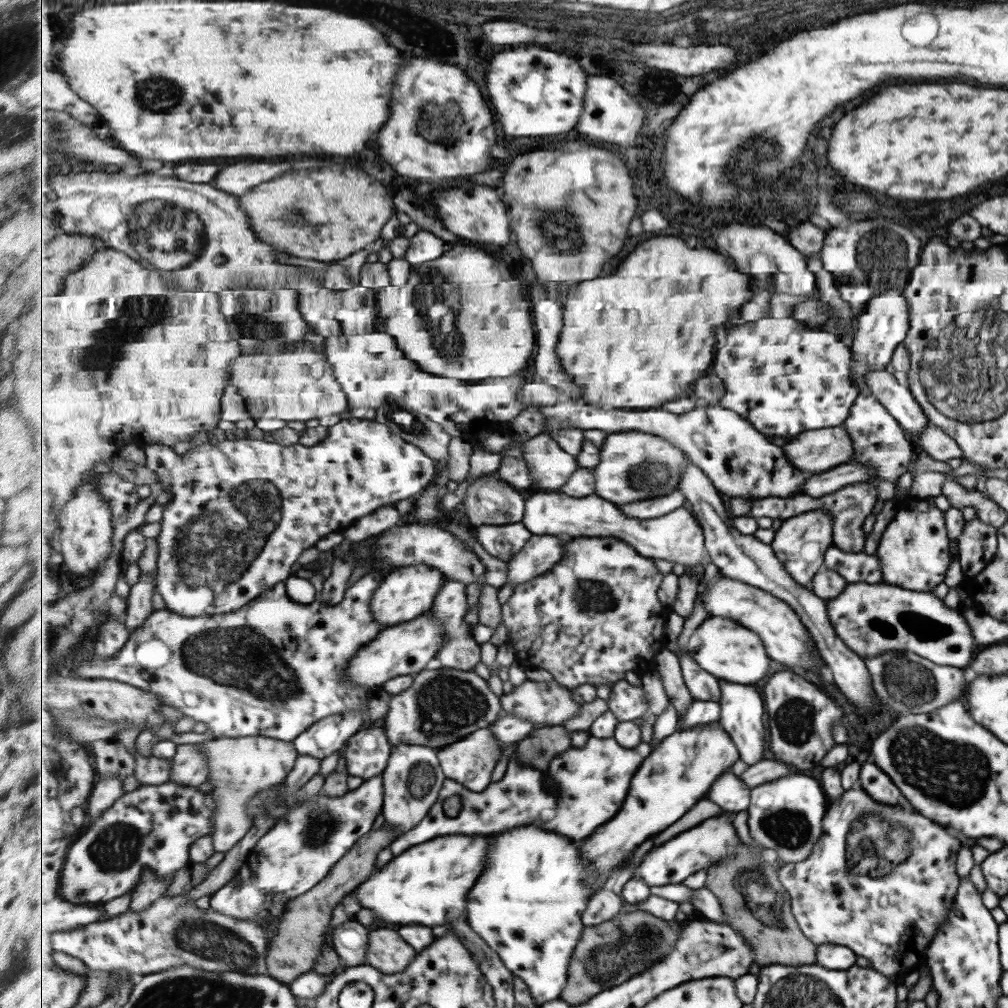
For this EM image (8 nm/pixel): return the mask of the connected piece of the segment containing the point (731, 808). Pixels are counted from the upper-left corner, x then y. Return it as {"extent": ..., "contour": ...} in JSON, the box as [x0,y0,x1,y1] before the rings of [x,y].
{"extent":[707,771,751,814],"contour":[[[729,771],[725,772],[714,784],[707,798],[721,807],[723,811],[735,814],[747,811],[747,808],[750,807],[751,790],[741,776]]]}

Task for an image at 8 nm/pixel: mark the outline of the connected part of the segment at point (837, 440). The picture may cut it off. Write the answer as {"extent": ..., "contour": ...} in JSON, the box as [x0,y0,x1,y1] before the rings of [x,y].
{"extent":[783,425,853,475],"contour":[[[841,425],[800,432],[783,449],[805,475],[829,471],[831,467],[849,463],[853,456],[851,437]]]}

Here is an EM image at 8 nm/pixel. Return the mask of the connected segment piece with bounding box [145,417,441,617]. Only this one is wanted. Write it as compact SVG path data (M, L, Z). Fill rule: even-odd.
M353 418L339 421L330 428L325 440L309 448L300 442L291 446L285 446L277 442L254 440L249 438L228 440L226 438L216 444L202 443L198 447L189 449L184 455L177 454L172 447L164 444L153 444L145 447L147 467L158 476L158 482L163 489L172 494L171 500L164 505L162 514L162 528L155 538L158 542L157 592L165 598L169 610L181 614L181 616L213 616L213 614L229 614L243 608L243 604L249 604L251 600L259 598L259 594L271 590L275 584L287 580L291 576L291 566L297 563L305 550L313 548L323 536L331 532L344 531L355 522L379 511L379 508L393 505L399 500L418 498L427 488L437 480L441 469L439 463L431 460L427 453L418 445L411 444L393 430L390 425L375 419L366 420Z

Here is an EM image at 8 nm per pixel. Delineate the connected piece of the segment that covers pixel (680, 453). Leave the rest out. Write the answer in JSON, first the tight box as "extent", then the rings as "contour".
{"extent":[593,431,691,506],"contour":[[[643,431],[609,433],[601,447],[601,464],[593,469],[593,473],[597,477],[595,493],[617,506],[627,506],[627,504],[635,501],[667,496],[667,494],[677,490],[679,482],[681,482],[681,478],[683,478],[683,474],[691,462],[687,452],[675,446],[667,437]]]}

